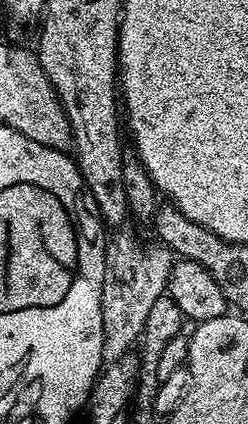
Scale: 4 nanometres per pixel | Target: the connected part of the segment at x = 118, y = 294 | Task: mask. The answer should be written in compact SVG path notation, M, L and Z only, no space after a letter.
M129 227L119 228L113 238L109 238L104 252L104 271L102 283L102 325L103 325L103 357L111 363L127 354L144 332L146 316L154 307L155 299L162 297L168 288L169 271L172 270L174 257L167 246L160 243L144 245L136 241L135 233Z

